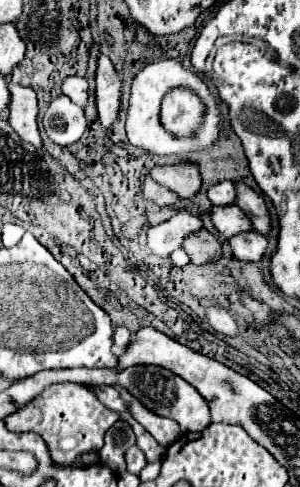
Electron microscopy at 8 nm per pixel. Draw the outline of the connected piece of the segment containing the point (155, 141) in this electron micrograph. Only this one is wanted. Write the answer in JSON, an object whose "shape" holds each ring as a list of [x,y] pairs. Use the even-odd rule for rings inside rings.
{"shape":[[[177,60],[153,62],[153,64],[145,66],[133,78],[125,128],[127,128],[127,138],[133,146],[137,146],[145,152],[151,152],[151,154],[159,154],[169,164],[179,162],[179,160],[193,160],[193,152],[201,152],[201,150],[209,148],[219,138],[221,114],[217,110],[217,94],[213,90],[209,90],[209,86],[203,82],[203,78],[199,78],[199,74],[185,70]],[[183,86],[187,86],[189,90],[195,90],[195,94],[199,94],[199,100],[203,102],[203,126],[199,126],[197,132],[187,138],[179,138],[179,136],[171,134],[159,122],[159,104],[163,102],[165,94],[169,94],[175,88],[183,88]]]}

